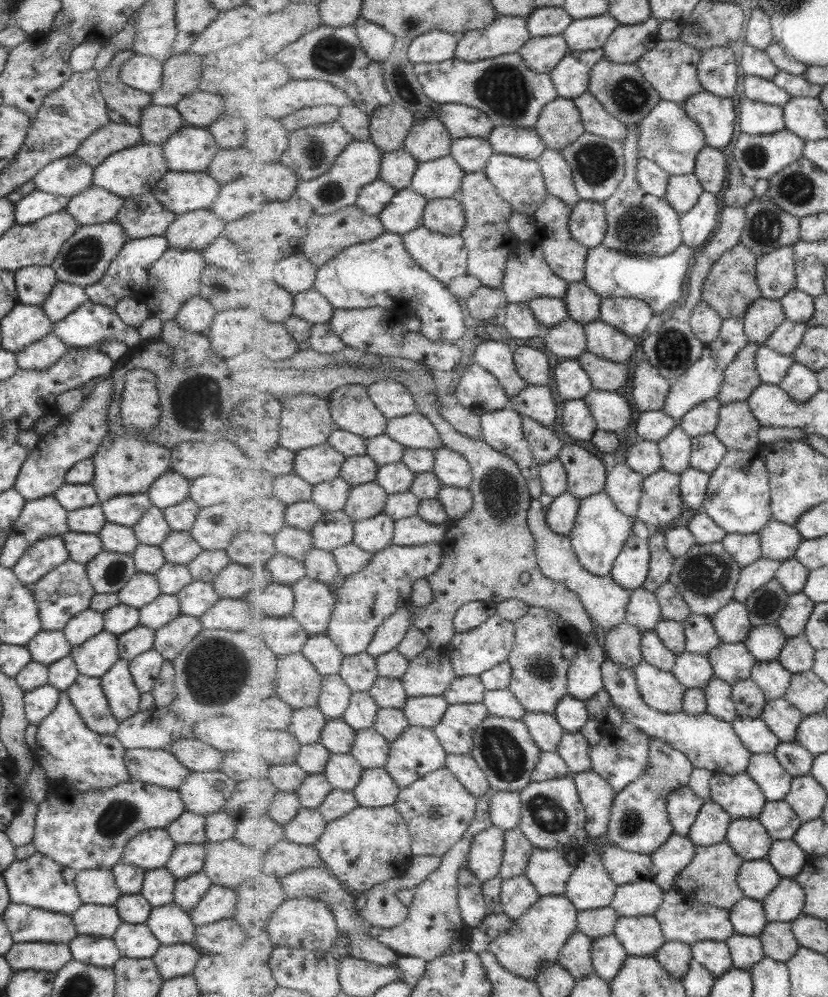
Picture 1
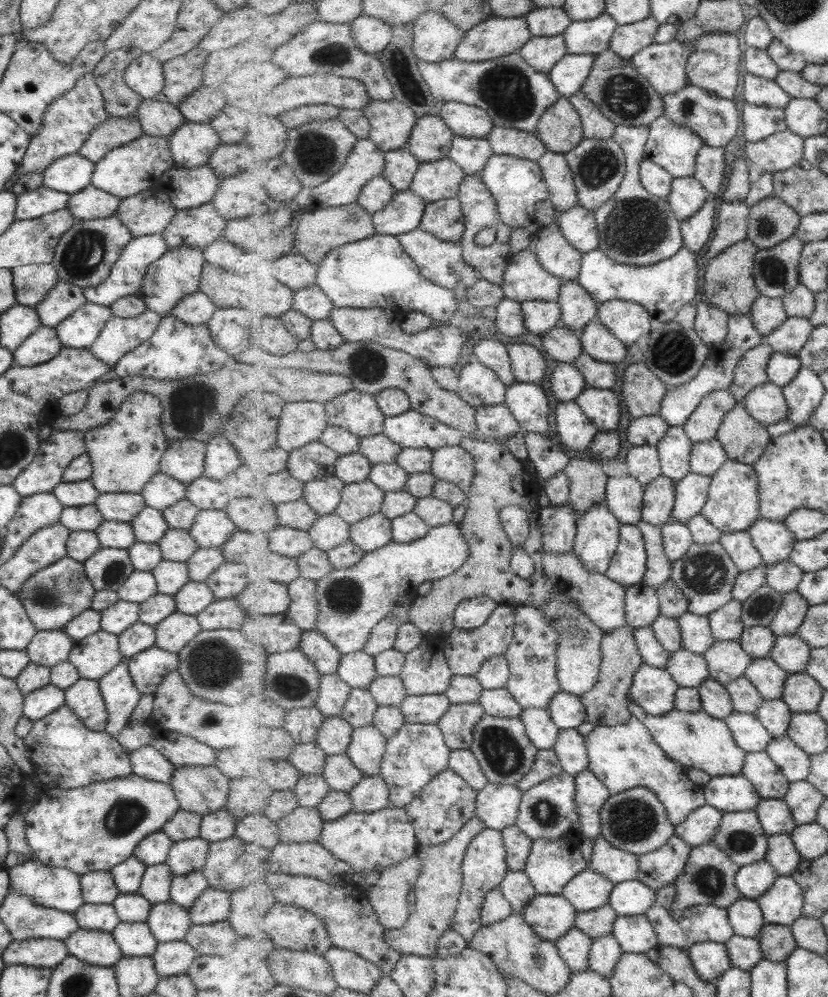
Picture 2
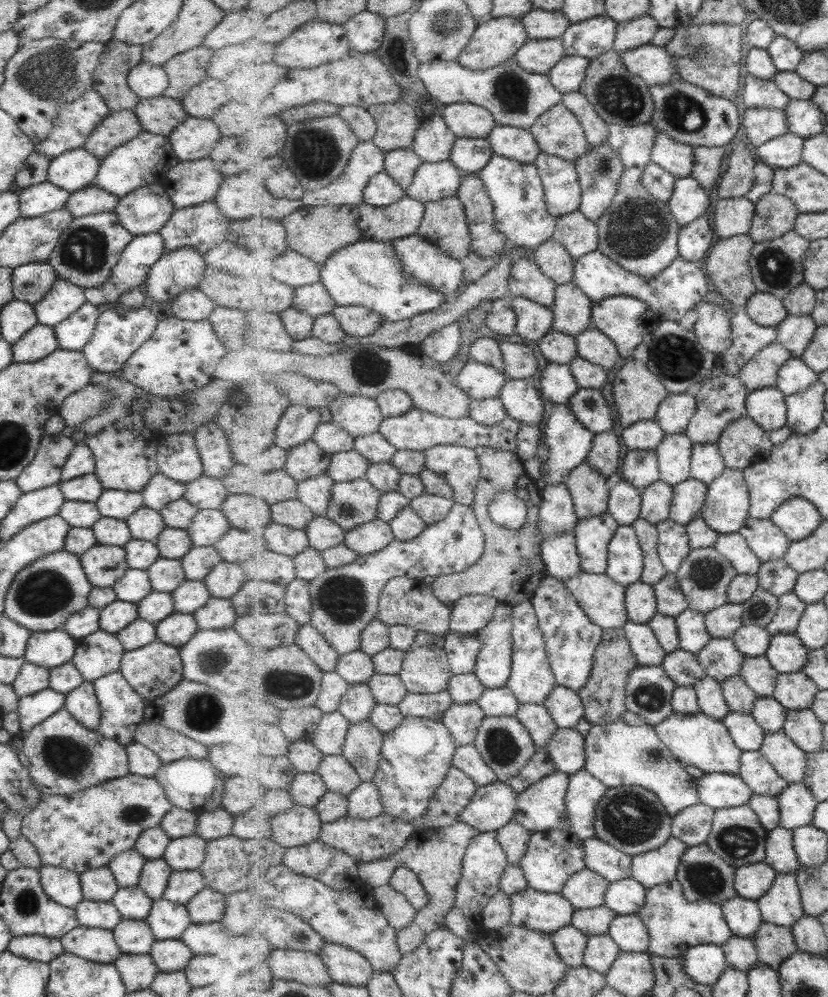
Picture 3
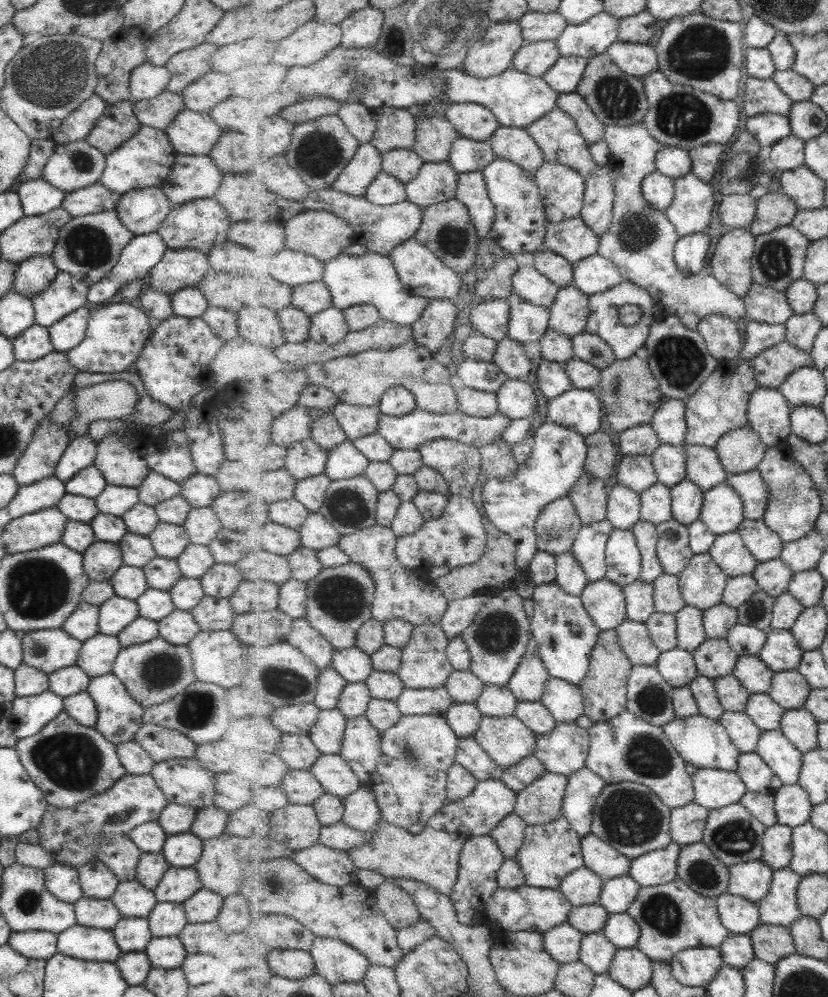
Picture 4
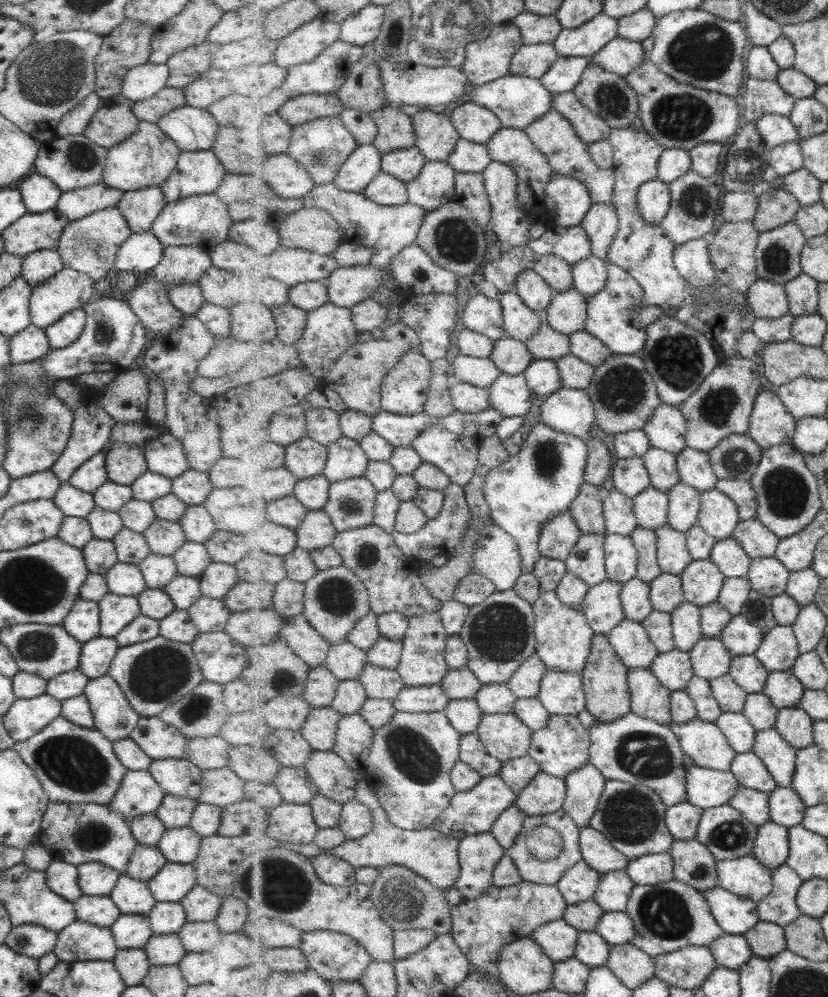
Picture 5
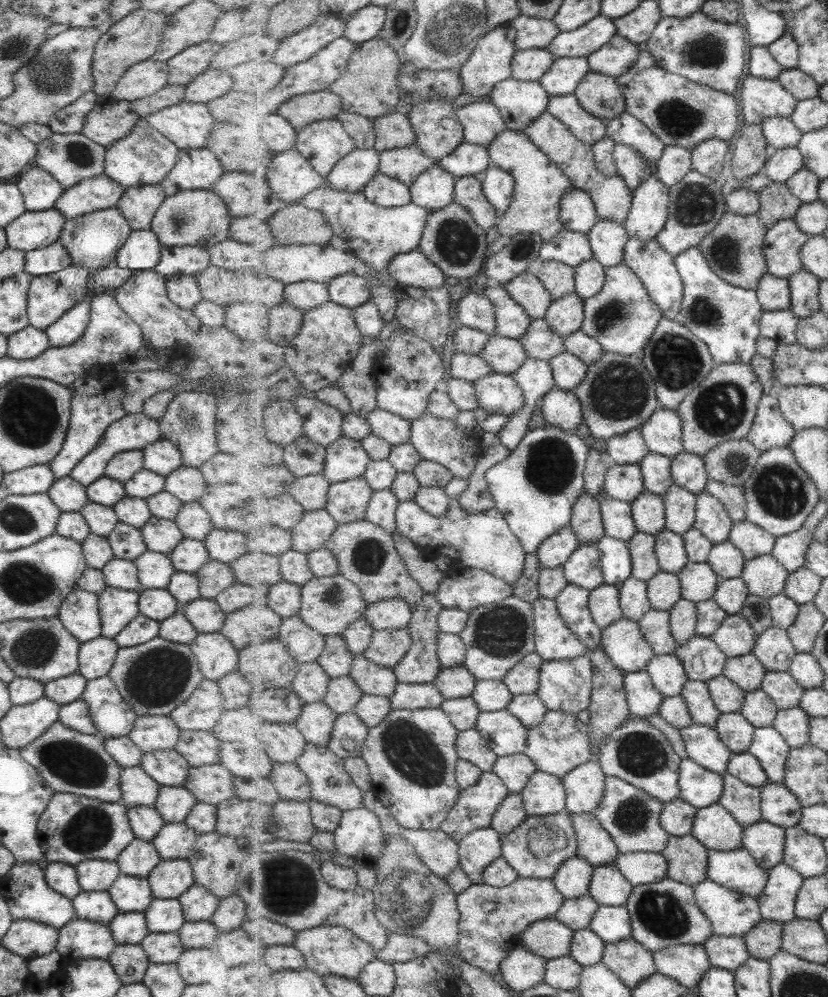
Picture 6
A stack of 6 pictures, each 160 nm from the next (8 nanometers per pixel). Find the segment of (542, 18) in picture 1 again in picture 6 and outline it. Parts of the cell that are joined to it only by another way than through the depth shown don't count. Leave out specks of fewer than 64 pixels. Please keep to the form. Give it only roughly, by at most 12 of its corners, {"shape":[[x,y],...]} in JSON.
{"shape":[[523,14],[511,24],[519,50],[547,49],[561,31],[554,20]]}

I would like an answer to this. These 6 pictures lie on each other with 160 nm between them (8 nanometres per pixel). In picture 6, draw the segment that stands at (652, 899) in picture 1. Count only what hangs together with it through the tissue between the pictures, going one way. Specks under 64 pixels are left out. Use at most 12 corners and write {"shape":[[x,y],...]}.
{"shape":[[615,864],[594,867],[590,895],[626,906],[634,887]]}

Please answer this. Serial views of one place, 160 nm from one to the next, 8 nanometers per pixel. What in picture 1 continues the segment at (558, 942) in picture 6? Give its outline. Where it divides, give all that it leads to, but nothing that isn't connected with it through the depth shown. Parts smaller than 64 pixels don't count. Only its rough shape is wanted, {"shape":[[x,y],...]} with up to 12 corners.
{"shape":[[577,930],[558,962],[576,979],[594,974],[594,939]]}

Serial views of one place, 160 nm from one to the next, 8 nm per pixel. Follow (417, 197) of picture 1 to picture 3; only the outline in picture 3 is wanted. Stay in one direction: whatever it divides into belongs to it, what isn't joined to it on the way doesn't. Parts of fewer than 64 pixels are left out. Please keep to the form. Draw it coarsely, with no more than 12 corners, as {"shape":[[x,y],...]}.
{"shape":[[408,194],[386,207],[363,202],[363,241],[417,235],[426,203]]}

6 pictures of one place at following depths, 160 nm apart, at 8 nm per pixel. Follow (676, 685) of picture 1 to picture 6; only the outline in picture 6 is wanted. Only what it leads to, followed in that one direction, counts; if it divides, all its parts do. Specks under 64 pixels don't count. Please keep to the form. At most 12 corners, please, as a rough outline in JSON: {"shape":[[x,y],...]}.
{"shape":[[645,670],[624,677],[628,705],[642,718],[660,714],[665,697]]}

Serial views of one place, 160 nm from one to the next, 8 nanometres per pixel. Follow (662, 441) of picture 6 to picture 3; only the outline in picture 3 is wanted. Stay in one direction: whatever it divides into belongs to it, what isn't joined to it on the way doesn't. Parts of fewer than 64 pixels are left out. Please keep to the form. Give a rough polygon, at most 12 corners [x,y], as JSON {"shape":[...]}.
{"shape":[[670,394],[654,418],[667,435],[684,434],[698,403]]}

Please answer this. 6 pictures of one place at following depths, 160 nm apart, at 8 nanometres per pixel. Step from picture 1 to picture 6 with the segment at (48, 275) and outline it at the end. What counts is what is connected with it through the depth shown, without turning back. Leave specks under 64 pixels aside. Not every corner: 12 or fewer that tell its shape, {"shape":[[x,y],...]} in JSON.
{"shape":[[58,241],[24,254],[24,272],[32,278],[71,266]]}

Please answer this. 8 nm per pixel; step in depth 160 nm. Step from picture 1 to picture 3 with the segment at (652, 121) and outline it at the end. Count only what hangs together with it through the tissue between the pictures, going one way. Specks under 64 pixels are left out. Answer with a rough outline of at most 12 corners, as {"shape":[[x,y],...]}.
{"shape":[[658,131],[652,161],[678,178],[691,177],[693,145]]}

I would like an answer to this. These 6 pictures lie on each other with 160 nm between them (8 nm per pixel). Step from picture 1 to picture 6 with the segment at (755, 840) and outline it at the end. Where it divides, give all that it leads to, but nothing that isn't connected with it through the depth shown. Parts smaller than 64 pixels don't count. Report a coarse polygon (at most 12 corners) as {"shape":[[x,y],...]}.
{"shape":[[719,803],[698,810],[692,835],[710,850],[744,847],[744,826]]}

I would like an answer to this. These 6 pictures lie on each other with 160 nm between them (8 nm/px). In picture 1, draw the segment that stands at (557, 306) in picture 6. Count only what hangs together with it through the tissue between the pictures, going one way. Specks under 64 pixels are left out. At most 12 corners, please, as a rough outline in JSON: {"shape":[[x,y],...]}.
{"shape":[[584,281],[569,284],[570,319],[584,326],[600,319],[602,297]]}

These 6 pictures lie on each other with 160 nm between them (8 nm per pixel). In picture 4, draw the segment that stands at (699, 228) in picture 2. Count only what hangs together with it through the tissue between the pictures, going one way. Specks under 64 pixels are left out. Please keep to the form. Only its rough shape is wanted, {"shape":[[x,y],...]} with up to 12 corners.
{"shape":[[706,233],[679,239],[675,261],[685,274],[700,274],[711,248]]}

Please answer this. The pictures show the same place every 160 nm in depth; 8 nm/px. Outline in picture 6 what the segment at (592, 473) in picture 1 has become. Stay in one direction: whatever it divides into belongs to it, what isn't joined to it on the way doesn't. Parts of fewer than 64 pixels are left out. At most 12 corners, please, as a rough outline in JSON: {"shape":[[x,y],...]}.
{"shape":[[589,491],[575,503],[570,525],[583,545],[606,536],[602,508]]}

